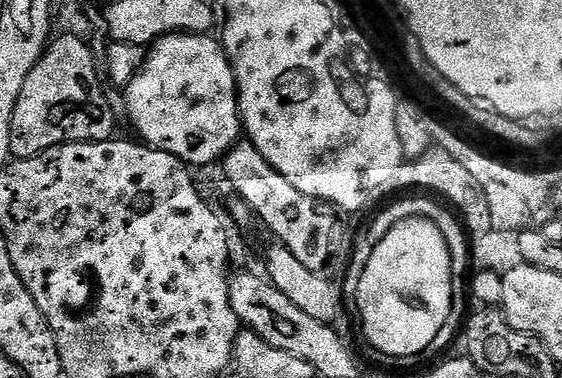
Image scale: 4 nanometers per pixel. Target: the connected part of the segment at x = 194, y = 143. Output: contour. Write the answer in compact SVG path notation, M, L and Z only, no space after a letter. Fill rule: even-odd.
M168 33L164 37L159 37L157 41L153 41L147 50L142 67L138 71L138 75L134 75L134 79L130 79L130 83L123 90L124 105L128 108L128 117L132 120L132 125L137 129L139 140L143 144L152 146L153 149L161 149L170 155L180 158L185 165L189 167L197 167L196 165L212 165L219 162L225 155L236 146L237 141L242 137L242 122L240 119L240 101L236 97L236 76L232 70L232 64L228 62L228 56L224 54L224 46L219 40L215 41L215 36L205 35L203 33Z

